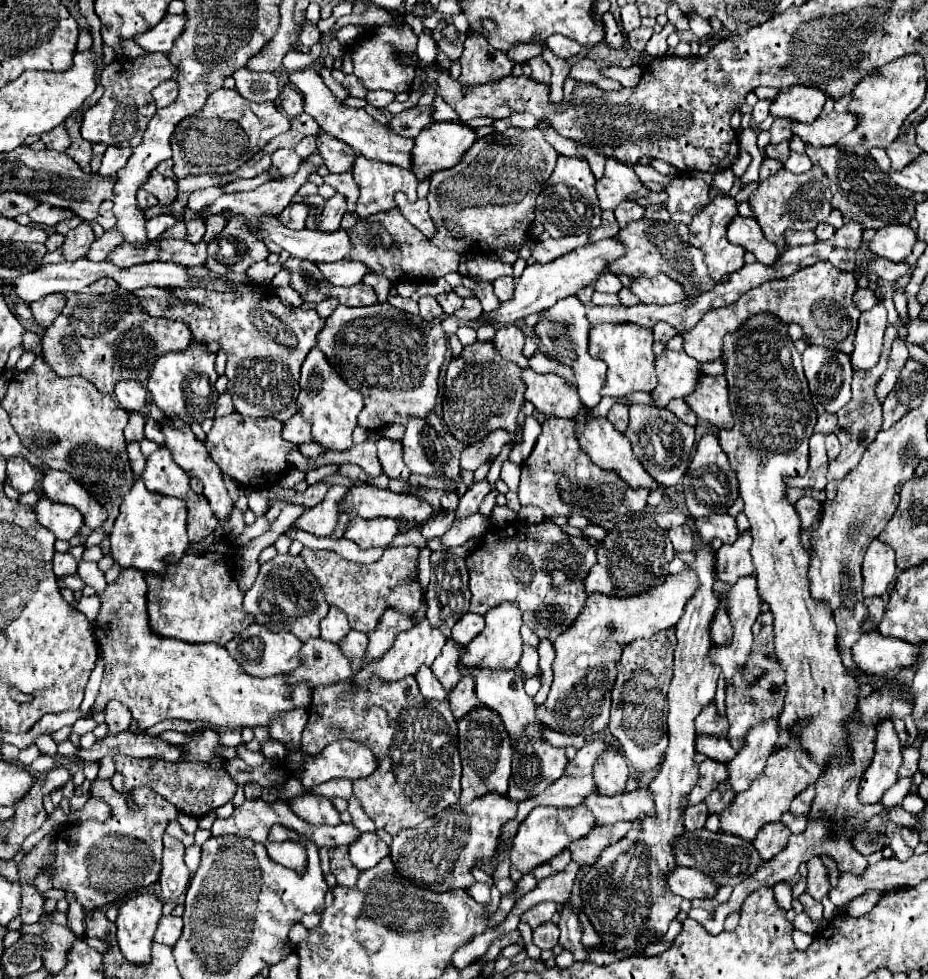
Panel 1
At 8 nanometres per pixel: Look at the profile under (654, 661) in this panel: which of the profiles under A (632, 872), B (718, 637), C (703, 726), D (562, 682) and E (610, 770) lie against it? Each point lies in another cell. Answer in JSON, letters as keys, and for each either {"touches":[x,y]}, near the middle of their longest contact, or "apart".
{"A":{"touches":[666,695]},"B":"apart","C":"apart","D":{"touches":[617,663]},"E":{"touches":[624,755]}}

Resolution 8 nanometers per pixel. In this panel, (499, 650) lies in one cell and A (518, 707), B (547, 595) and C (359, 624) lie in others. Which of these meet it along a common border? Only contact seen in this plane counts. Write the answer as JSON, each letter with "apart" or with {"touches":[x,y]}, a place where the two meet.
{"A":{"touches":[482,666]},"B":{"touches":[508,602]},"C":"apart"}

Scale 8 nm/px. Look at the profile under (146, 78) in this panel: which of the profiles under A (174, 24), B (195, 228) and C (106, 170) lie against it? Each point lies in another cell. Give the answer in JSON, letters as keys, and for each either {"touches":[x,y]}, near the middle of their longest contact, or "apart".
{"A":{"touches":[158,51]},"B":"apart","C":{"touches":[120,146]}}

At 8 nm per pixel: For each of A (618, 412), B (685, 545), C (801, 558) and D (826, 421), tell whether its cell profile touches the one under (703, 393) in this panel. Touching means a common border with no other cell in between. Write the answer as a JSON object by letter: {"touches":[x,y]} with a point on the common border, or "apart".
{"A":"apart","B":"apart","C":{"touches":[728,405]},"D":"apart"}

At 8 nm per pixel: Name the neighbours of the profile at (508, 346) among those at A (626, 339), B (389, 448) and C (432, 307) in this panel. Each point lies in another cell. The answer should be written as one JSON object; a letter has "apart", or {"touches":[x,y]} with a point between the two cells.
{"A":"apart","B":"apart","C":"apart"}

